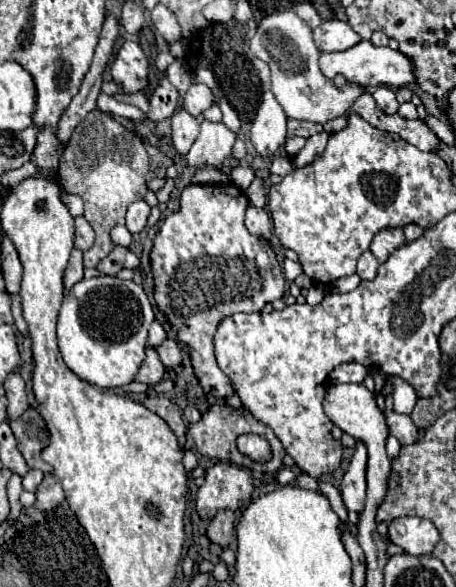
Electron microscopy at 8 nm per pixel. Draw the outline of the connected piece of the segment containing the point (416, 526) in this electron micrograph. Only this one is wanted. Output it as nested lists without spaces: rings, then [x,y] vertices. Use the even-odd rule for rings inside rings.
[[[401,517],[389,523],[387,537],[409,555],[427,555],[439,541],[439,531],[429,519]]]

